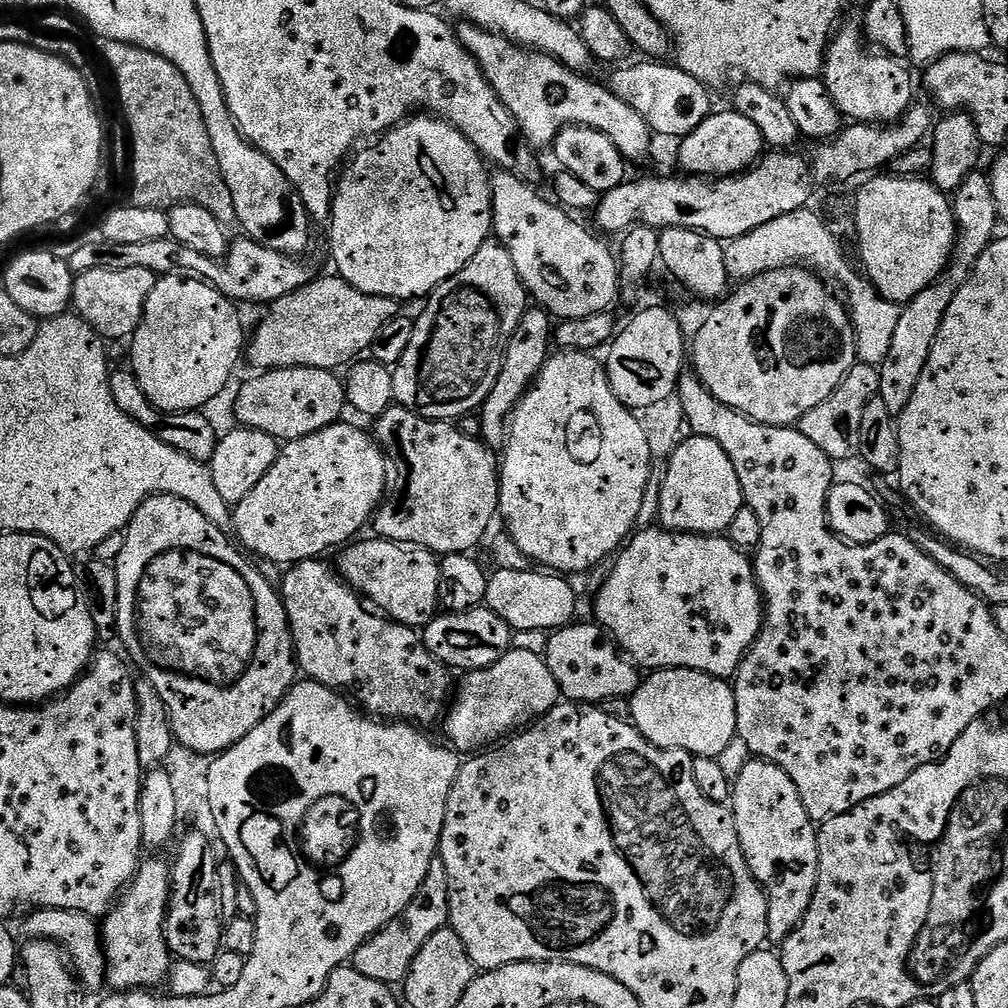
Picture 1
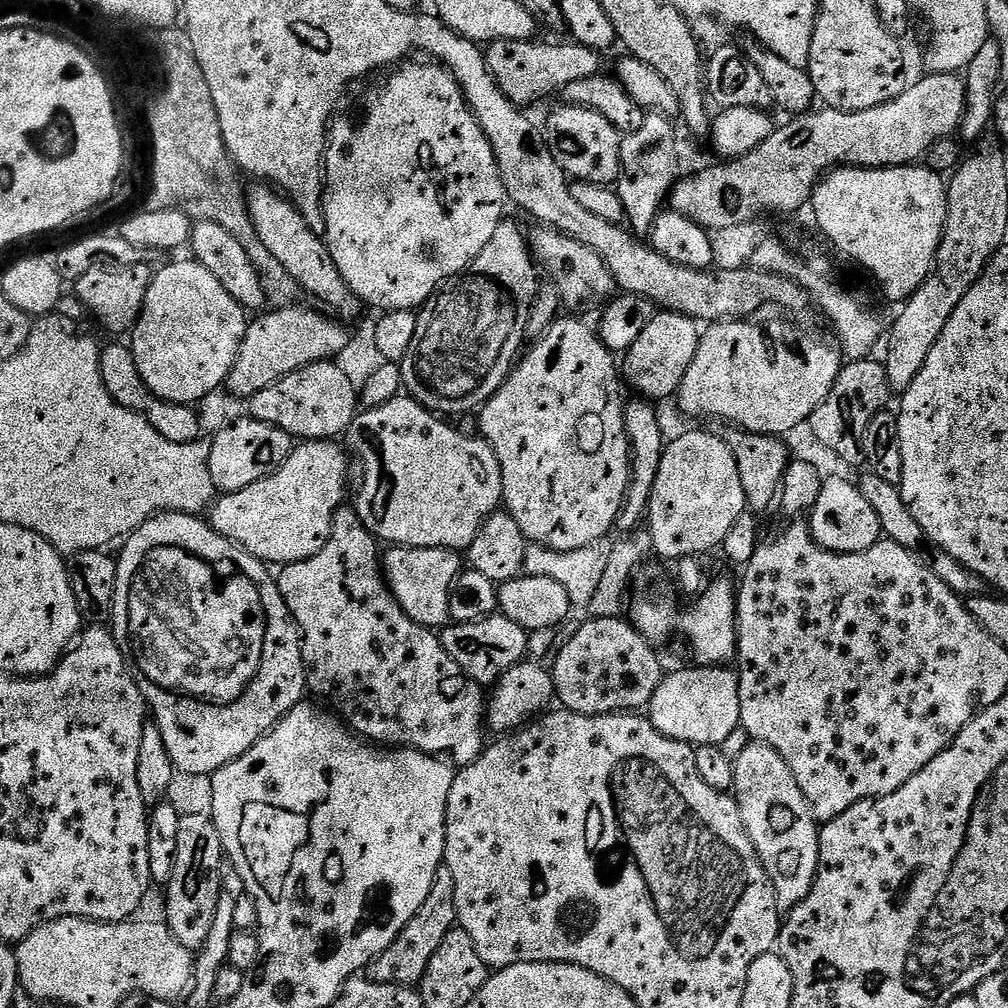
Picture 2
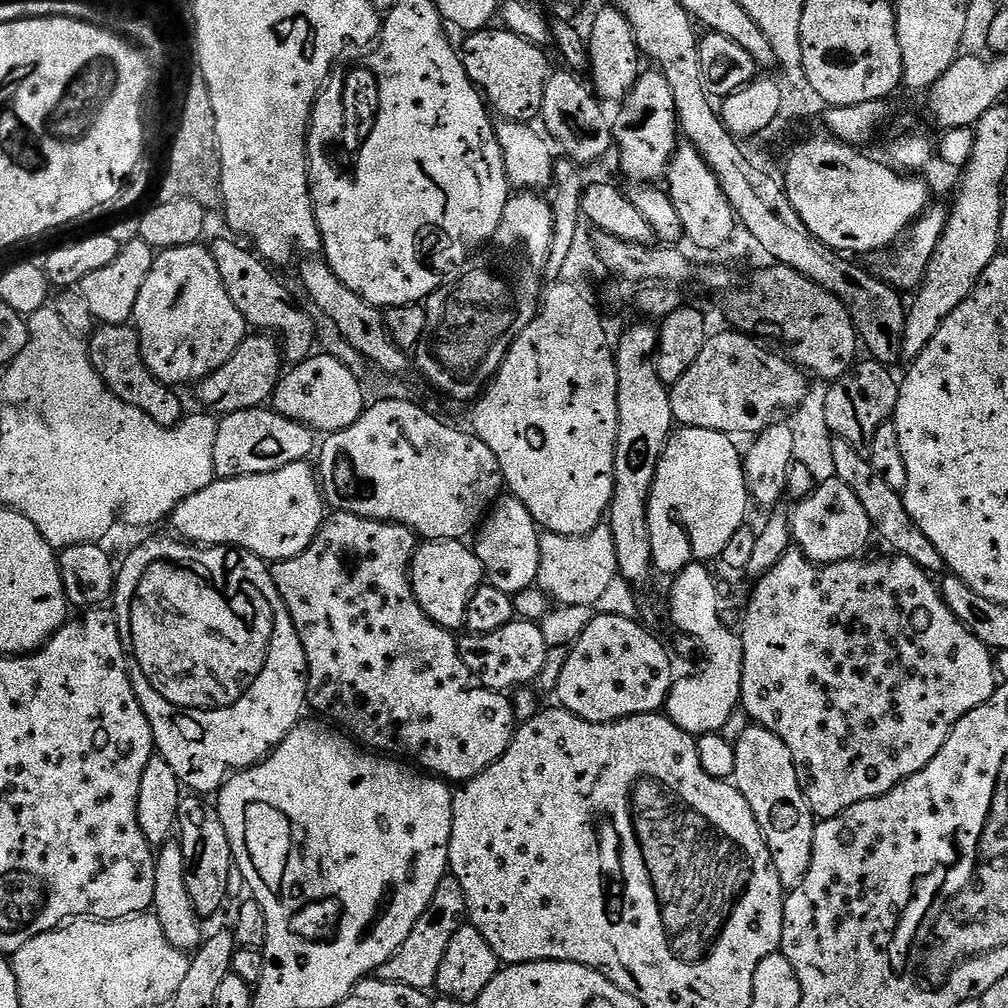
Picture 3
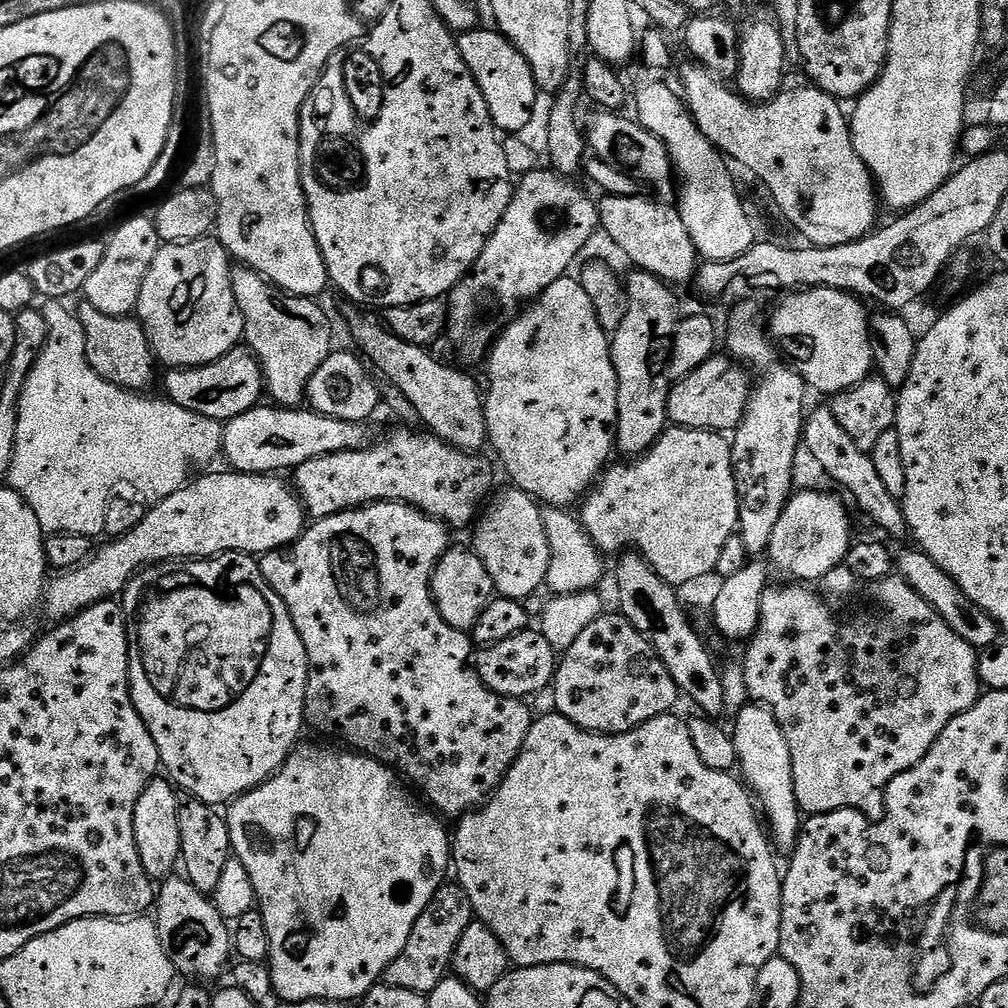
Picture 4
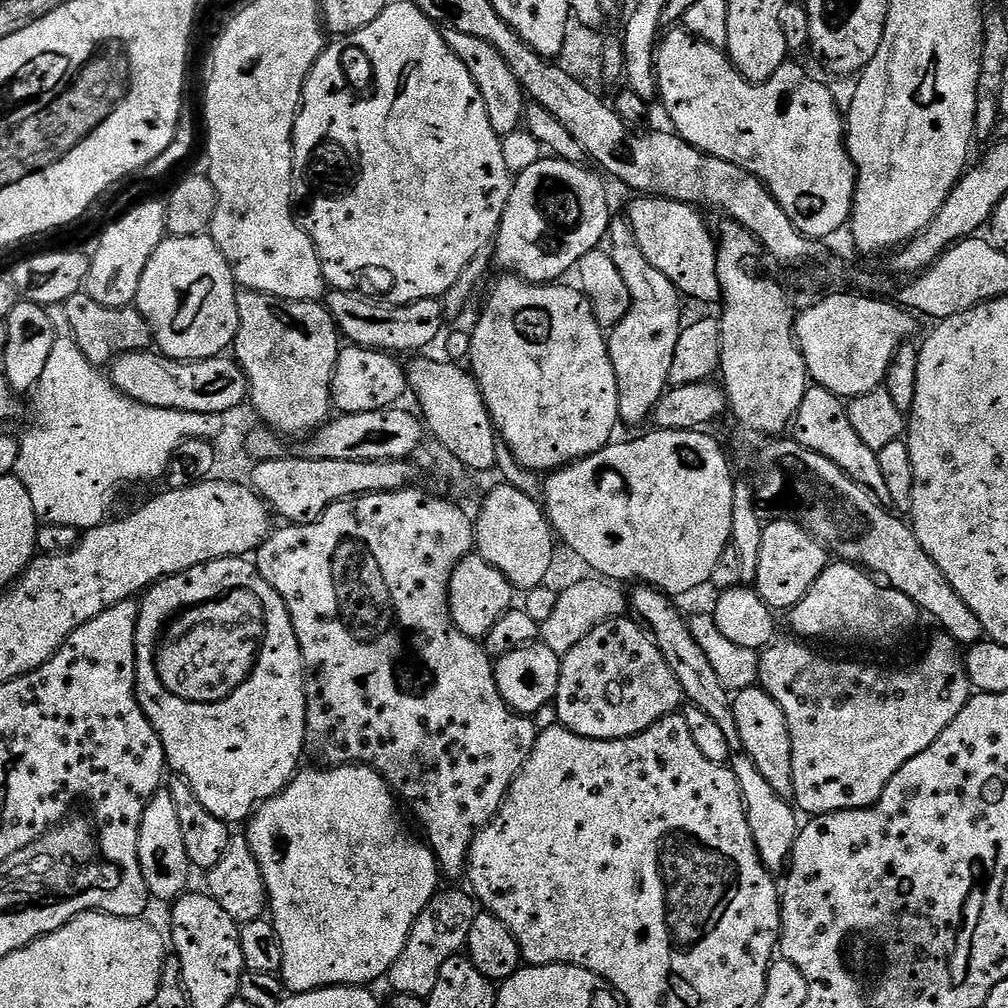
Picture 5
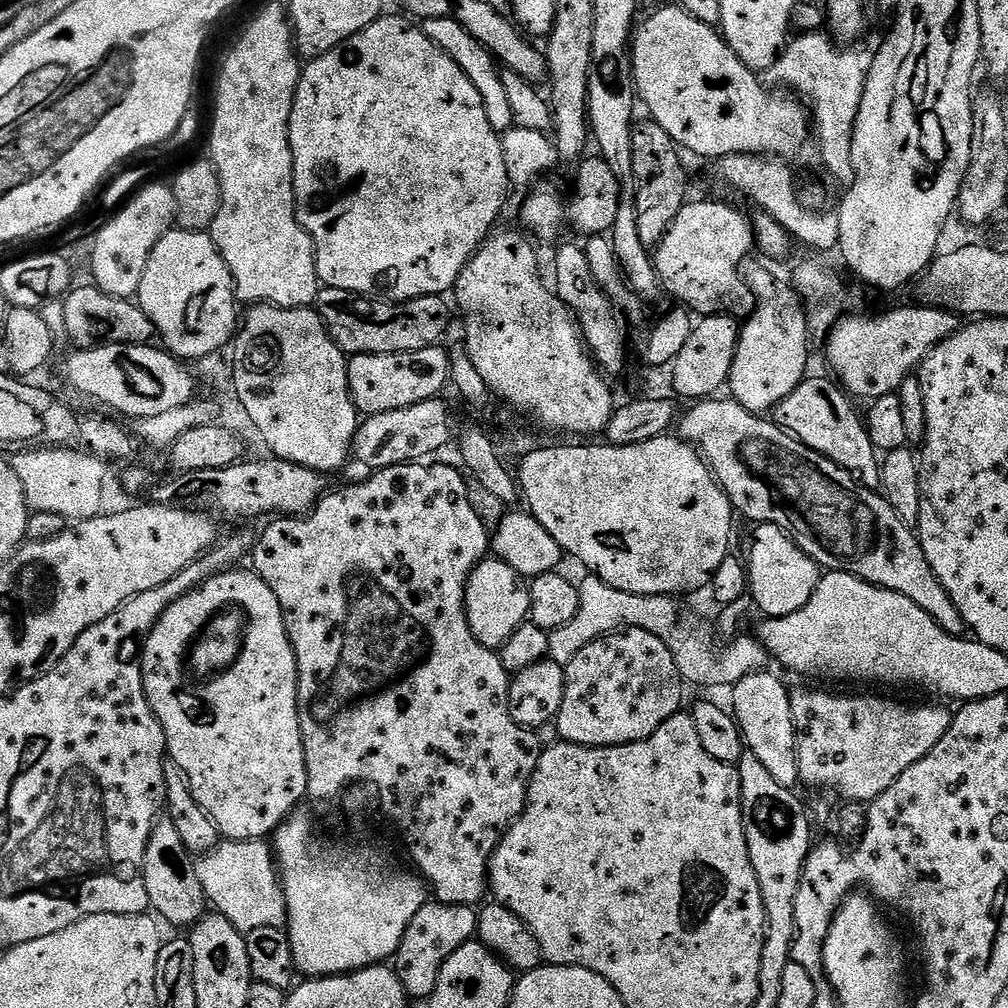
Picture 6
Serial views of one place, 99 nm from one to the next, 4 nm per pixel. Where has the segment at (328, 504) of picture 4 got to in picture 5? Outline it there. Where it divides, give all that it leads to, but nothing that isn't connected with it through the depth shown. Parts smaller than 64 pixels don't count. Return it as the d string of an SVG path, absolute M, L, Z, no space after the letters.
M279 456L273 460L261 460L253 467L250 487L281 521L288 524L314 522L334 502L354 496L367 496L369 492L394 492L407 488L418 475L417 469L408 460L383 460L382 462L350 462L349 460L313 460L296 456L288 460Z

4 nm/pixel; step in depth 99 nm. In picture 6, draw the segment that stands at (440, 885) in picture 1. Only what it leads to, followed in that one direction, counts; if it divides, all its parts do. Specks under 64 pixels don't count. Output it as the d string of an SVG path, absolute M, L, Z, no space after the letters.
M425 902L422 910L414 914L410 926L406 926L406 934L402 934L402 942L394 957L398 978L413 1001L424 1002L434 994L434 986L438 986L438 974L442 974L446 958L450 958L450 954L454 954L458 946L476 936L477 915L477 909L473 905L439 902Z

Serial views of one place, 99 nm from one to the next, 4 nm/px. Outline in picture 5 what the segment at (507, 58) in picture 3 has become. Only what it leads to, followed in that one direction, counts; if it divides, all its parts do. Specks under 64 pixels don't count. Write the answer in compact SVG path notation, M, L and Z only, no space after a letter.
M443 30L446 38L446 46L462 58L462 66L470 70L470 78L474 78L474 86L478 86L478 94L482 94L482 102L486 102L486 114L490 114L490 126L494 126L496 133L502 138L510 135L511 132L521 131L524 123L524 110L526 97L520 89L518 78L514 78L514 70L490 46L490 42L482 42L482 38L474 38L470 34L462 34L459 30Z

